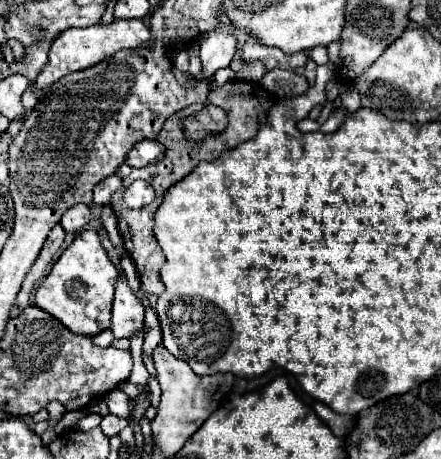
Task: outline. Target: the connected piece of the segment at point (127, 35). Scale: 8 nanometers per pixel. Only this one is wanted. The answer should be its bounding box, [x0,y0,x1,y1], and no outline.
[35,19,153,89]

